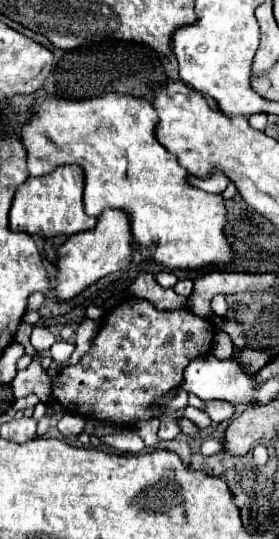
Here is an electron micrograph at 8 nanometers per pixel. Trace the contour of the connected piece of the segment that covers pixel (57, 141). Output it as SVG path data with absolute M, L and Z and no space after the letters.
M107 93L85 101L39 97L29 109L29 119L21 127L21 141L27 149L27 169L31 177L41 177L59 165L79 165L85 173L83 205L87 215L99 217L105 207L125 209L131 217L133 239L141 253L163 263L171 271L199 271L207 265L231 263L231 249L225 239L225 205L221 195L205 193L187 183L187 171L177 163L177 155L167 151L155 137L157 113L145 99Z

